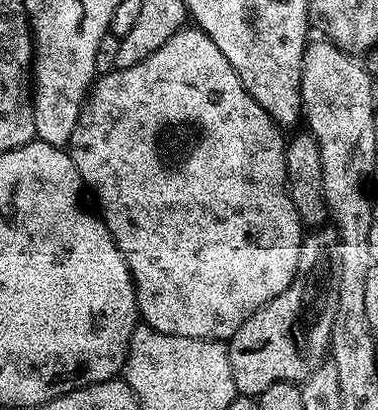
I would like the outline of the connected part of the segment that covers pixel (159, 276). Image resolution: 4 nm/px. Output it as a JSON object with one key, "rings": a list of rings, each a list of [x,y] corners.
{"rings":[[[187,25],[177,31],[156,53],[152,53],[144,61],[132,65],[128,69],[115,69],[101,76],[86,96],[80,117],[76,121],[76,129],[72,129],[72,137],[68,150],[76,169],[80,173],[85,190],[94,194],[98,202],[97,214],[108,233],[116,241],[124,261],[128,265],[130,275],[134,278],[134,292],[138,302],[138,313],[145,326],[156,329],[162,335],[176,337],[192,337],[193,339],[217,339],[229,341],[268,301],[280,297],[284,289],[290,287],[291,281],[300,261],[300,249],[304,238],[302,218],[296,213],[290,195],[286,192],[286,145],[282,139],[283,128],[278,127],[256,105],[256,97],[244,89],[240,77],[236,77],[236,69],[228,65],[228,57],[220,53],[216,41],[208,37],[197,26]]]}

